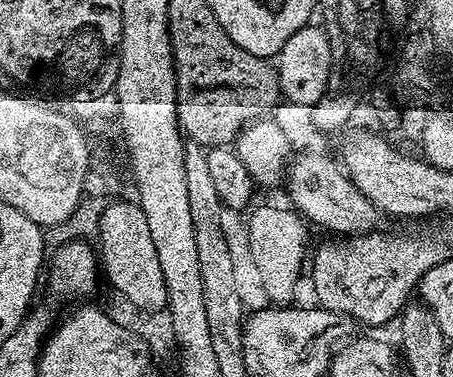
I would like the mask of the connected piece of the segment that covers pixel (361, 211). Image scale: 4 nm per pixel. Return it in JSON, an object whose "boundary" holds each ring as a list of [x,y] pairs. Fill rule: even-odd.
{"boundary":[[[315,152],[298,156],[290,161],[285,173],[285,189],[291,195],[290,203],[300,216],[312,225],[320,224],[335,232],[331,234],[362,234],[374,232],[380,227],[380,210],[354,185],[335,160],[333,162],[329,157],[318,156]]]}

